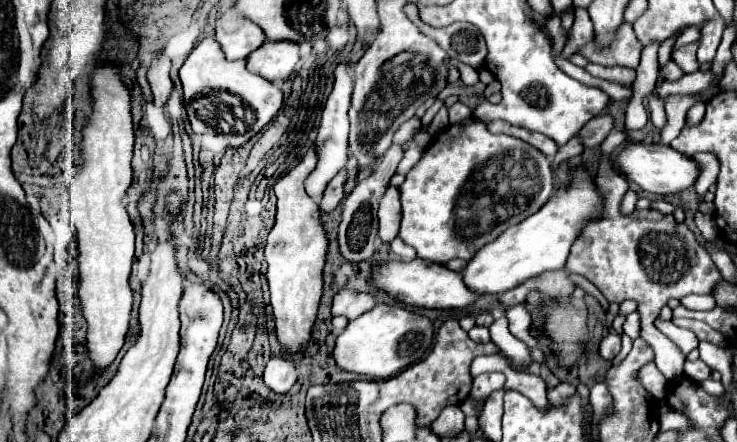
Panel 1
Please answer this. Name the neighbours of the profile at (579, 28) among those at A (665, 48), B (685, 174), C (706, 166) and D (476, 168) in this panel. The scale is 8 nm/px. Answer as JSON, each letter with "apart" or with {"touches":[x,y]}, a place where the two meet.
{"A":"apart","B":"apart","C":"apart","D":"apart"}

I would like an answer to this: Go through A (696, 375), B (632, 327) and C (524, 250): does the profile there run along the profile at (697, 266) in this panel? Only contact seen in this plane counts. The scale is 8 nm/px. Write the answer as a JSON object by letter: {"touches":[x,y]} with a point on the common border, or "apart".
{"A":{"touches":[683,367]},"B":{"touches":[639,322]},"C":{"touches":[588,222]}}

